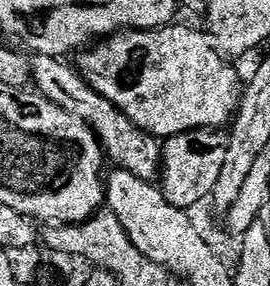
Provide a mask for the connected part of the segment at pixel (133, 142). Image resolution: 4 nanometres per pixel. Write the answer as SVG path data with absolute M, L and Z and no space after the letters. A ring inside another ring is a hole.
M41 54L36 59L33 58L31 63L34 83L37 82L40 90L47 96L67 96L77 104L76 109L94 129L106 155L112 161L114 159L121 166L127 165L128 171L136 177L149 178L157 168L159 170L162 145L145 135L146 131L130 120L110 97L104 96L97 88L91 88L77 71L49 54Z

